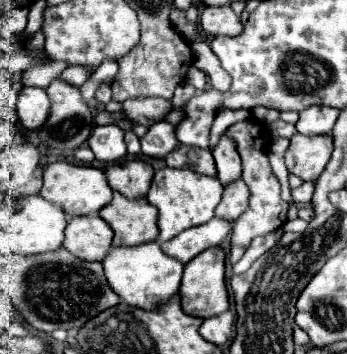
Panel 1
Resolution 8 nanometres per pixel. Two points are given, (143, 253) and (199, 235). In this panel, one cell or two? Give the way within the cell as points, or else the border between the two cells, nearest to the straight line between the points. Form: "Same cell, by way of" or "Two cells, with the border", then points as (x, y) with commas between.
Two cells, with the border (161, 243), (161, 247), (164, 249), (164, 252), (168, 254), (168, 256), (173, 256), (173, 259), (178, 259), (182, 264), (185, 265)

